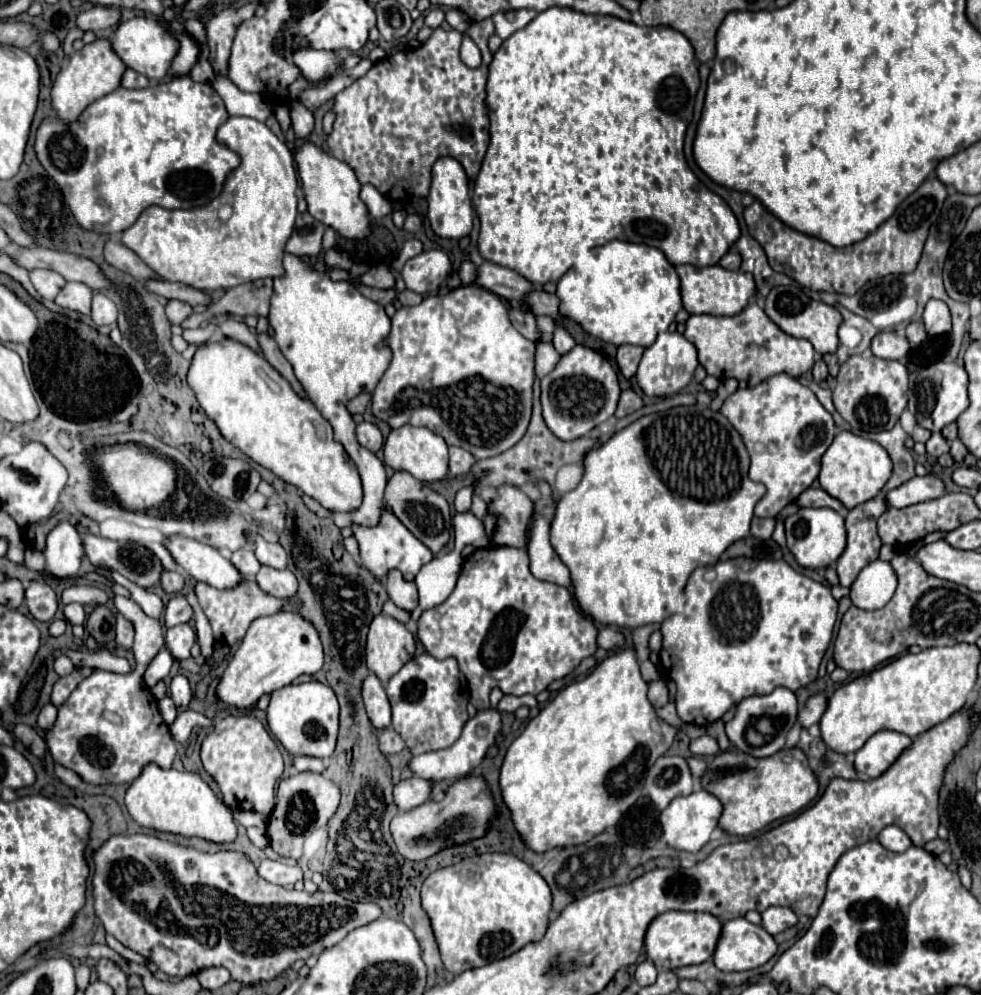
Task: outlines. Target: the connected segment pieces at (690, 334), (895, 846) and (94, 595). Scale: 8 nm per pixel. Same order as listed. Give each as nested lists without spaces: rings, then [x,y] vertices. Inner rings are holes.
[[[751,300],[747,308],[735,316],[689,316],[685,322],[685,338],[697,348],[699,364],[707,370],[707,374],[719,380],[745,380],[749,386],[757,386],[781,372],[797,378],[811,370],[815,362],[815,350],[811,342],[785,334],[767,318],[755,300]]]
[[[887,826],[887,828],[883,828],[883,830],[879,832],[877,840],[879,840],[887,850],[891,850],[891,852],[903,852],[903,850],[907,850],[907,848],[913,844],[911,838],[909,838],[899,826]]]
[[[69,586],[63,590],[61,594],[61,600],[63,604],[71,604],[71,602],[79,602],[79,604],[89,604],[89,606],[99,606],[99,604],[105,604],[109,600],[109,596],[97,588],[97,586]]]

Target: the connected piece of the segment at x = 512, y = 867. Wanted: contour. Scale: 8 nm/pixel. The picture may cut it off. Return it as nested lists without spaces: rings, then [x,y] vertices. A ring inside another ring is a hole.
[[[481,854],[431,872],[421,886],[421,906],[431,920],[431,928],[445,968],[453,976],[459,976],[463,970],[485,966],[487,962],[505,958],[507,954],[521,950],[527,942],[537,942],[539,938],[543,938],[549,926],[551,892],[541,874],[517,856]]]

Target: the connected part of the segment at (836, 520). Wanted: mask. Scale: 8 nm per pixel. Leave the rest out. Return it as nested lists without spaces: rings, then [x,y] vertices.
[[[799,508],[797,514],[785,518],[787,548],[793,552],[797,562],[805,568],[827,568],[833,564],[847,546],[847,532],[843,516],[831,508]]]

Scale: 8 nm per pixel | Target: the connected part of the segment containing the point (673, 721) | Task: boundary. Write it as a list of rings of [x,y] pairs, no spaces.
[[[667,704],[665,708],[659,708],[659,710],[657,710],[657,714],[659,714],[659,718],[661,718],[661,720],[665,720],[667,724],[681,728],[681,718],[677,716],[677,712],[675,712],[675,706],[673,706],[673,704]]]

